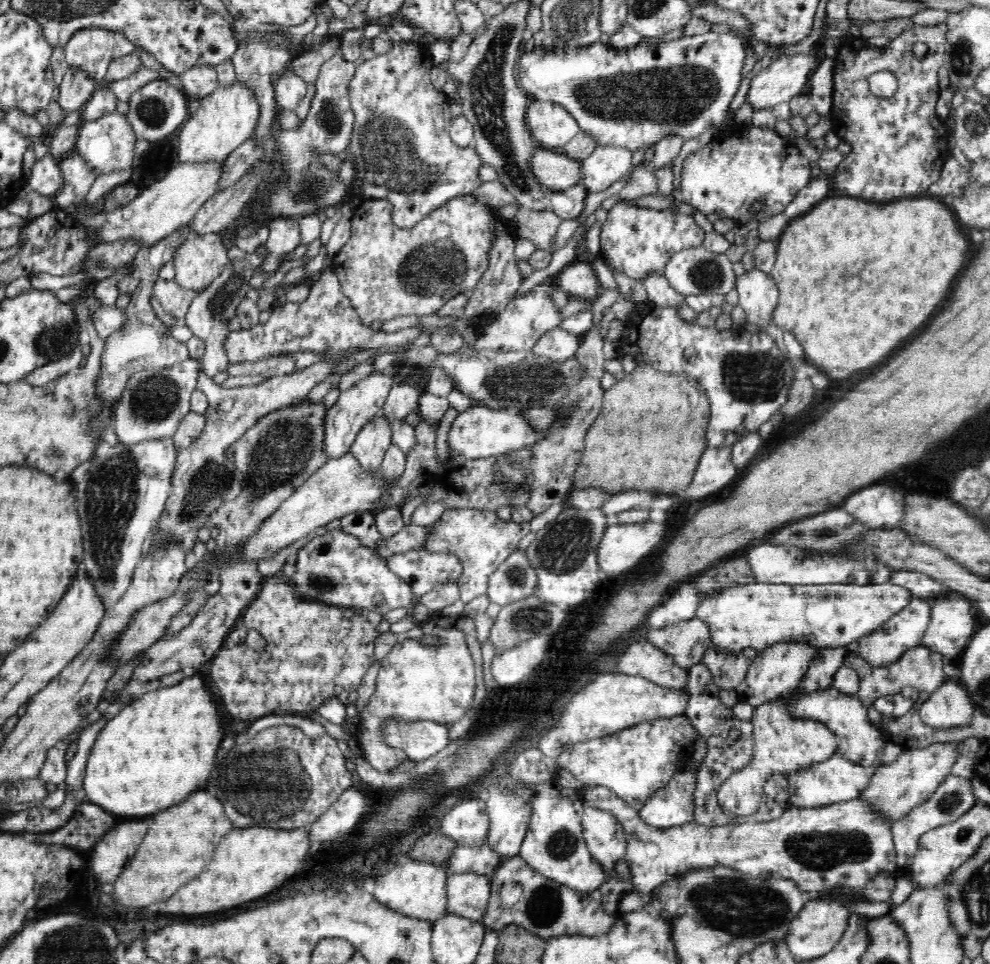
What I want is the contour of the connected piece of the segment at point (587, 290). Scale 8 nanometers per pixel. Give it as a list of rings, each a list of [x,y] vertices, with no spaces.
[[[582,261],[566,265],[556,274],[554,281],[570,298],[575,297],[586,302],[594,302],[602,291],[590,264]]]

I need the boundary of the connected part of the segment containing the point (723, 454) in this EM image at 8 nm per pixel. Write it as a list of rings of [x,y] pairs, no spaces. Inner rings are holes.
[[[708,447],[700,458],[690,486],[682,495],[686,496],[687,502],[694,502],[728,486],[740,472],[732,463],[732,448]]]

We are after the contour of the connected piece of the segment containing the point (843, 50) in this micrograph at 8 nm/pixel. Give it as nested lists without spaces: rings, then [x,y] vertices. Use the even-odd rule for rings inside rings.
[[[946,22],[938,24],[938,26],[912,26],[909,29],[903,30],[901,35],[891,39],[891,43],[885,47],[874,47],[869,44],[867,40],[859,37],[850,37],[843,40],[841,46],[838,48],[837,55],[835,56],[834,65],[834,93],[832,93],[832,110],[831,110],[831,130],[839,136],[840,139],[848,142],[851,146],[850,153],[848,153],[835,169],[833,175],[830,174],[832,188],[840,192],[840,196],[855,197],[856,199],[863,199],[869,202],[878,202],[880,204],[888,202],[894,202],[897,199],[910,198],[912,196],[919,196],[924,194],[928,190],[930,184],[937,182],[940,178],[940,171],[944,162],[948,158],[948,150],[951,149],[952,134],[948,132],[946,124],[942,118],[936,113],[936,101],[938,100],[938,93],[941,92],[938,83],[938,71],[940,66],[943,65],[943,56],[945,54],[945,42],[946,42]],[[916,42],[922,42],[928,46],[928,50],[924,56],[916,56],[914,54],[914,44]],[[876,72],[892,72],[898,80],[898,89],[894,96],[890,98],[880,98],[870,92],[870,85],[868,85],[868,76],[876,74]]]

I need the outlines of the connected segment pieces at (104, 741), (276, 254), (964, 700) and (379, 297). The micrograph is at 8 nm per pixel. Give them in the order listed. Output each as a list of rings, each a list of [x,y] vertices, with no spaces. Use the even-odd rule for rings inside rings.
[[[184,677],[174,686],[146,692],[108,720],[86,759],[85,800],[106,812],[144,816],[180,804],[190,792],[202,790],[224,736],[220,710],[209,687],[208,679]]]
[[[294,218],[273,219],[269,223],[269,228],[270,228],[269,238],[265,244],[267,252],[266,254],[264,254],[266,262],[264,265],[261,266],[261,268],[269,272],[271,277],[272,273],[274,273],[283,263],[281,262],[282,256],[288,254],[288,252],[292,252],[300,244],[301,239],[300,239],[299,223]]]
[[[949,678],[923,702],[918,716],[924,725],[952,729],[952,712],[974,712],[972,699],[959,678]]]
[[[462,195],[455,196],[452,200],[448,200],[446,204],[442,204],[442,206],[434,210],[434,212],[430,212],[428,216],[425,216],[423,220],[420,220],[420,222],[412,226],[412,228],[404,229],[394,225],[393,208],[386,199],[367,198],[361,200],[358,208],[353,211],[351,216],[352,233],[345,245],[332,258],[332,265],[329,270],[332,270],[338,277],[342,293],[348,297],[348,300],[352,303],[352,307],[354,307],[356,313],[358,313],[358,318],[366,326],[371,326],[371,324],[376,321],[383,323],[386,322],[386,320],[398,318],[398,316],[410,316],[410,314],[414,314],[414,316],[420,317],[434,314],[445,302],[458,296],[458,294],[471,292],[482,278],[482,274],[486,272],[490,260],[490,248],[492,248],[494,242],[494,231],[492,231],[494,217],[492,208],[476,201],[476,198],[472,195]]]

